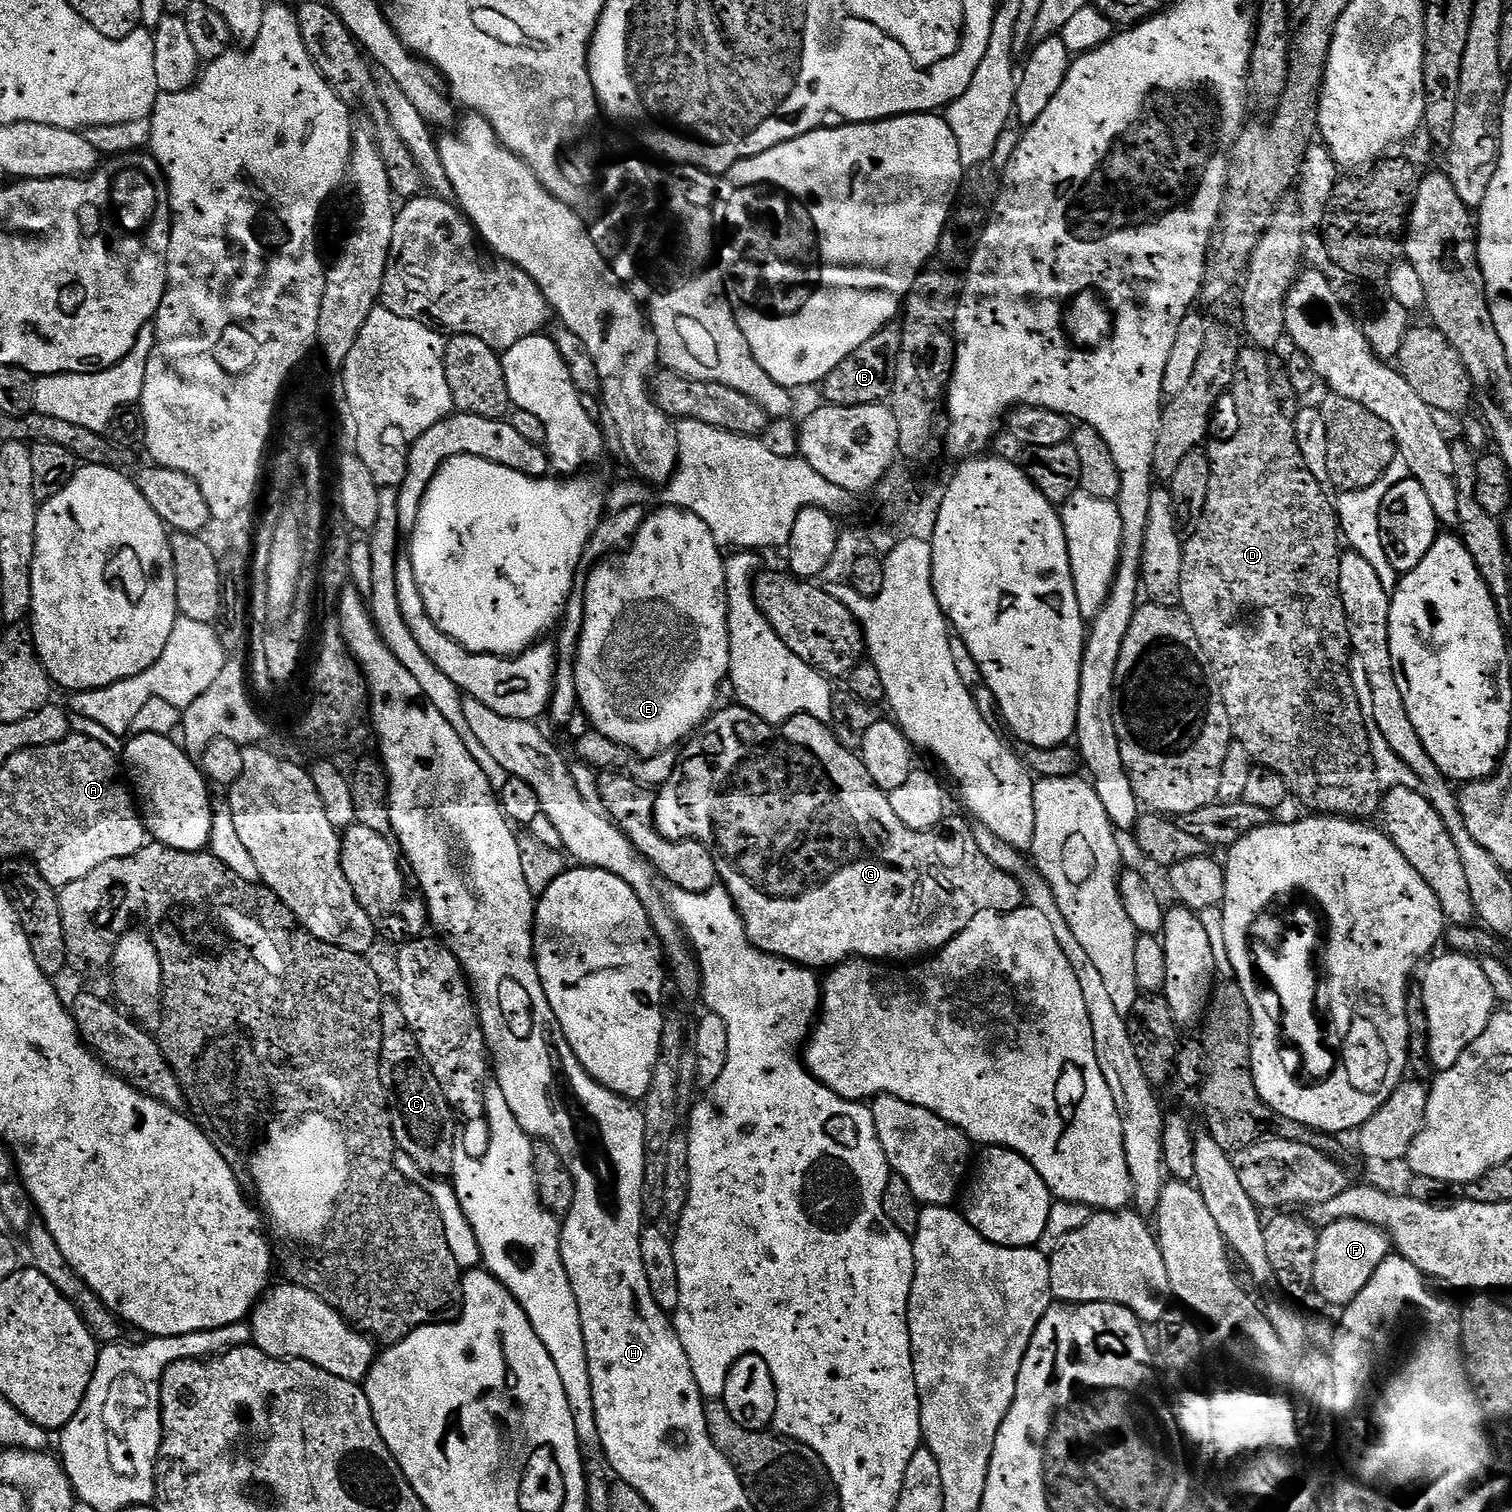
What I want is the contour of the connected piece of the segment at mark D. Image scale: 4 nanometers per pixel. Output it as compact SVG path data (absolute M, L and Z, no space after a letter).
M1251 346L1241 347L1238 354L1238 366L1234 374L1234 382L1230 389L1230 400L1236 403L1236 433L1229 438L1225 444L1220 444L1216 449L1211 449L1210 455L1212 458L1212 473L1210 474L1210 486L1208 487L1208 497L1206 498L1206 510L1202 514L1199 524L1195 525L1192 537L1187 537L1184 545L1184 557L1182 558L1182 598L1180 599L1180 608L1190 618L1190 626L1194 626L1194 634L1198 634L1198 642L1202 646L1204 655L1210 665L1211 671L1214 673L1217 688L1222 694L1222 702L1226 706L1226 714L1230 714L1230 726L1232 727L1232 735L1235 743L1246 746L1246 754L1250 754L1250 758L1261 768L1269 768L1278 774L1282 774L1282 778L1286 782L1289 793L1293 797L1296 796L1302 803L1316 814L1323 814L1326 816L1342 816L1345 818L1355 818L1361 822L1367 821L1368 816L1372 816L1381 811L1382 808L1382 789L1378 778L1376 777L1376 763L1372 757L1372 747L1370 746L1370 738L1368 737L1368 727L1364 721L1366 715L1365 705L1358 698L1358 694L1354 690L1354 682L1352 681L1352 673L1354 671L1354 653L1352 650L1352 643L1350 642L1350 630L1348 629L1348 619L1346 618L1346 610L1342 606L1342 594L1338 586L1338 570L1340 569L1340 558L1342 555L1342 533L1340 531L1340 522L1336 514L1333 501L1328 501L1328 496L1324 493L1325 485L1318 478L1314 478L1314 474L1310 474L1310 470L1306 470L1306 462L1302 458L1302 450L1298 450L1298 438L1296 437L1296 426L1293 421L1286 418L1286 414L1282 414L1282 410L1278 410L1278 402L1274 402L1274 393L1270 391L1270 374L1273 370L1273 365L1268 364L1269 353L1259 348Z

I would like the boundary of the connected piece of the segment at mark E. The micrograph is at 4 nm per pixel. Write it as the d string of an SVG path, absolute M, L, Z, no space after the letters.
M660 506L656 513L648 514L644 524L632 538L631 547L619 558L596 564L587 573L585 586L585 624L582 626L580 645L577 648L576 686L579 711L588 715L595 731L601 732L610 742L626 746L639 756L653 756L683 745L699 729L700 725L712 715L717 707L716 695L720 692L720 683L729 679L730 666L730 630L728 629L728 591L726 590L726 556L721 545L716 543L710 526L702 522L693 512L683 512L680 508Z

